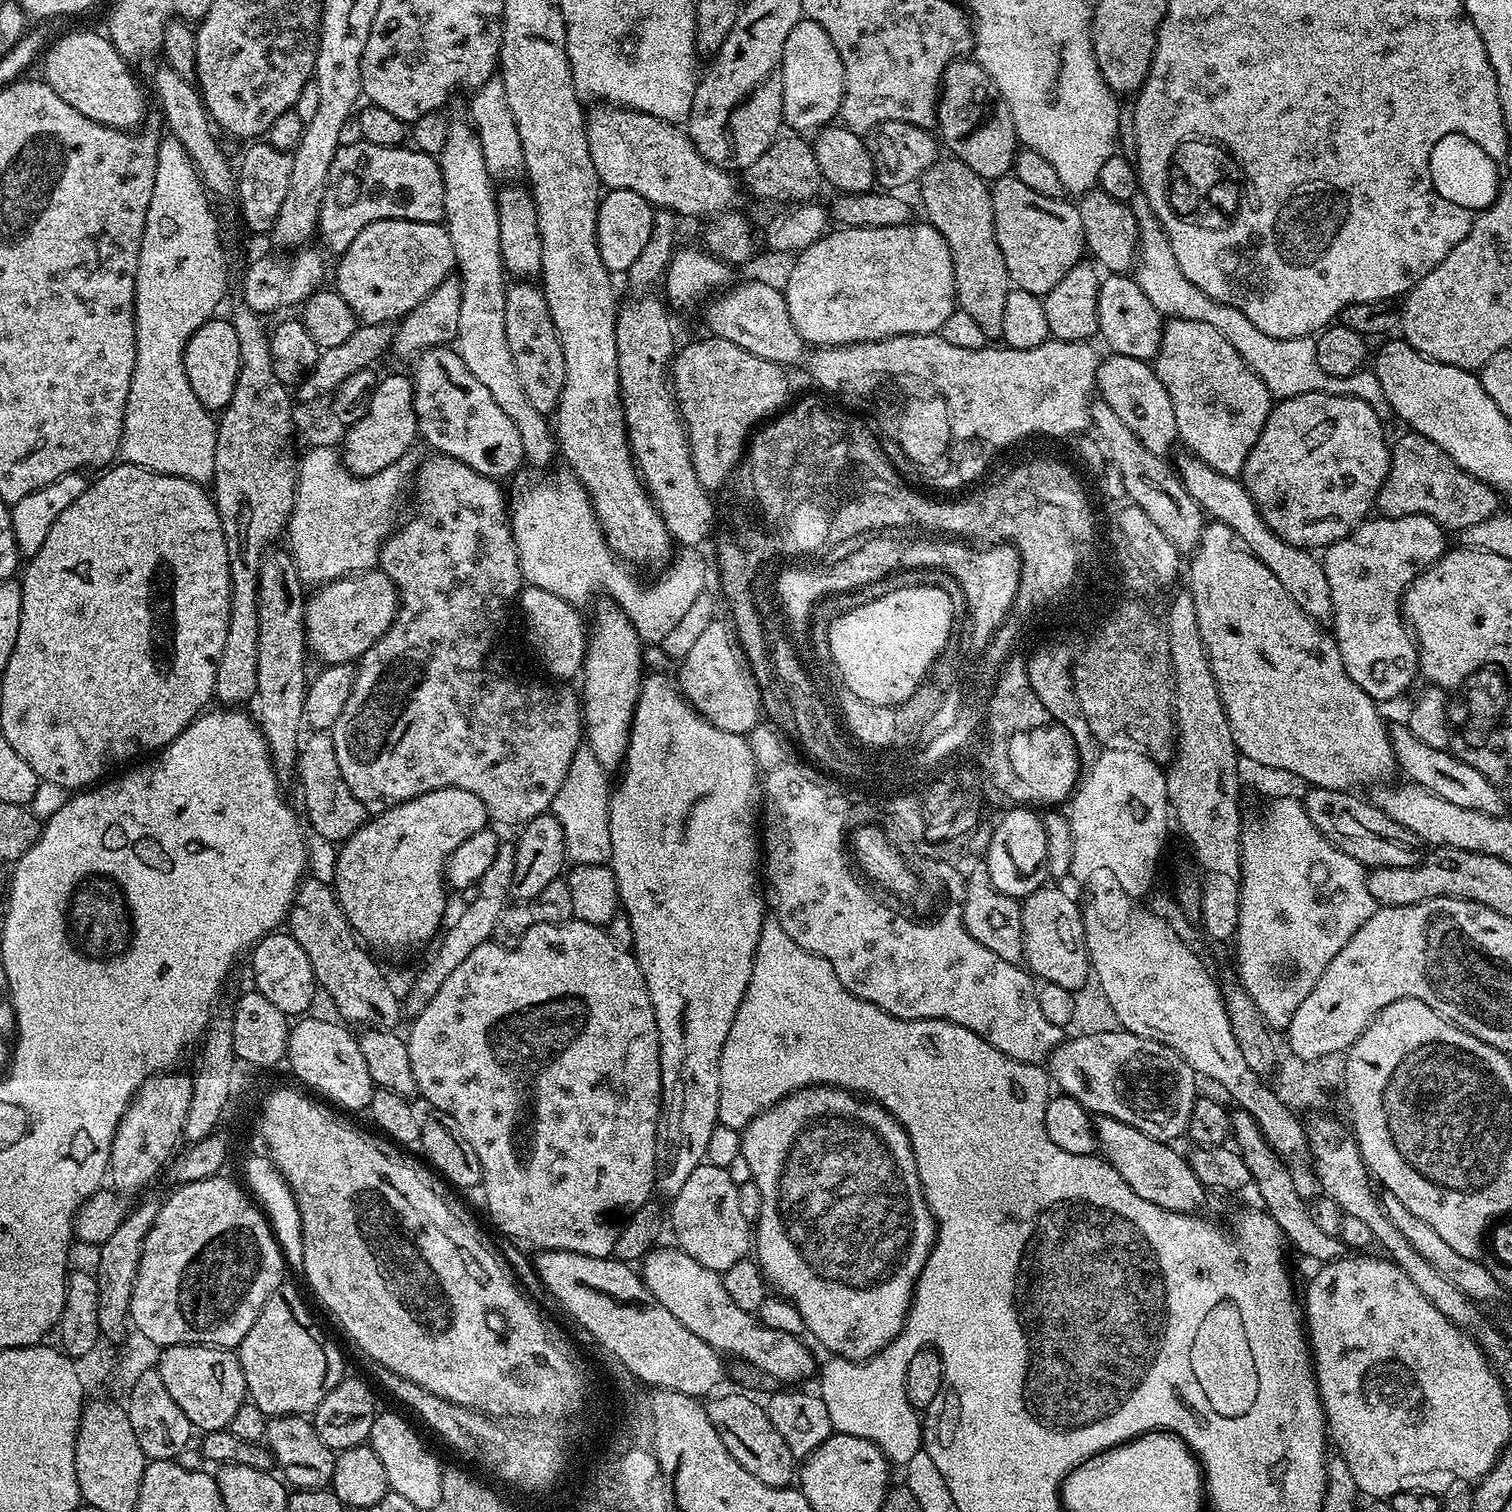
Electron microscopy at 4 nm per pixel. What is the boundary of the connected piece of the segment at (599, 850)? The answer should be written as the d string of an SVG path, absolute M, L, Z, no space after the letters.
M582 746L570 762L570 770L554 798L550 812L562 826L564 851L573 865L608 864L612 859L610 842L609 773L587 746Z

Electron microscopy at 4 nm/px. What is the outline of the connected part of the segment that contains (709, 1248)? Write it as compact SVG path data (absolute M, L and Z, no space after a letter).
M701 1162L699 1166L686 1178L682 1190L678 1190L676 1196L671 1197L672 1204L672 1232L676 1235L675 1243L681 1252L684 1252L694 1262L698 1262L703 1268L709 1268L711 1272L723 1274L734 1266L734 1262L745 1259L750 1252L750 1220L744 1217L744 1208L740 1205L741 1189L730 1178L727 1167Z

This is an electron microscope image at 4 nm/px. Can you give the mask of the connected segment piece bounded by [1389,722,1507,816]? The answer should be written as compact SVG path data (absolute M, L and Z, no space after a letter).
M1402 722L1391 725L1389 736L1397 767L1402 774L1404 772L1407 775L1405 777L1411 783L1456 806L1462 806L1463 809L1478 809L1491 816L1504 816L1507 813L1506 804L1500 794L1501 789L1490 783L1479 770L1464 763L1457 755L1452 756L1451 751L1426 746L1424 742L1414 738L1412 731Z

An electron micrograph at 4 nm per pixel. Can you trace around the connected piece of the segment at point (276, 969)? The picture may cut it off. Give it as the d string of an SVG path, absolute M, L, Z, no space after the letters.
M273 930L257 940L254 947L251 949L250 957L252 956L252 980L255 991L263 994L267 1001L272 1003L278 1010L284 1012L288 1018L296 1018L304 1012L312 1004L312 999L315 998L316 992L318 996L318 985L316 975L310 966L310 958L306 958L306 950L302 950L302 946L298 946L298 942L287 931Z

